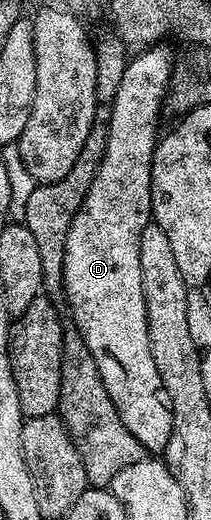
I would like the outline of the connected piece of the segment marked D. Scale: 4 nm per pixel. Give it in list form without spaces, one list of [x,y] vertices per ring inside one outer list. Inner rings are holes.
[[[164,42],[154,44],[151,48],[137,51],[129,59],[122,74],[122,82],[118,82],[118,94],[114,94],[114,102],[110,105],[112,113],[108,123],[108,141],[100,169],[96,171],[94,182],[72,220],[62,257],[64,292],[68,295],[68,308],[72,311],[71,323],[82,334],[90,354],[94,354],[98,374],[102,374],[102,382],[106,386],[106,394],[110,394],[122,422],[148,454],[163,453],[168,447],[174,426],[168,391],[162,386],[158,366],[154,366],[154,354],[150,354],[146,298],[142,290],[140,265],[142,230],[146,230],[152,220],[152,153],[158,143],[160,111],[165,111],[174,71],[174,52],[172,56],[168,46]]]

